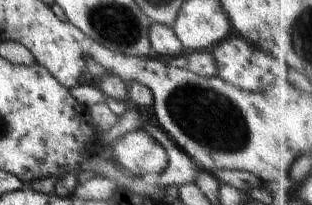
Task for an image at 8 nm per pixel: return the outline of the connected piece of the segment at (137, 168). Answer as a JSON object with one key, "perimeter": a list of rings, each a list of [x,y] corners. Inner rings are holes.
{"perimeter":[[[142,129],[127,133],[112,144],[112,162],[120,163],[133,176],[159,174],[168,167],[168,156],[164,148]]]}

